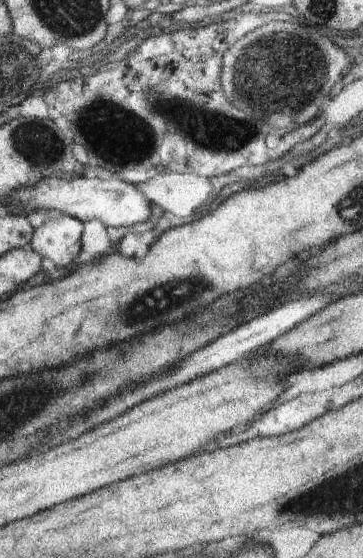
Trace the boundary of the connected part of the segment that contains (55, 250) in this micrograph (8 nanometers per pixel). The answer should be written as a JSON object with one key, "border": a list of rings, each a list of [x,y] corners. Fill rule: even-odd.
{"border":[[[56,210],[34,212],[33,219],[38,218],[43,219],[36,222],[30,247],[56,267],[68,267],[74,263],[82,247],[84,223]]]}

